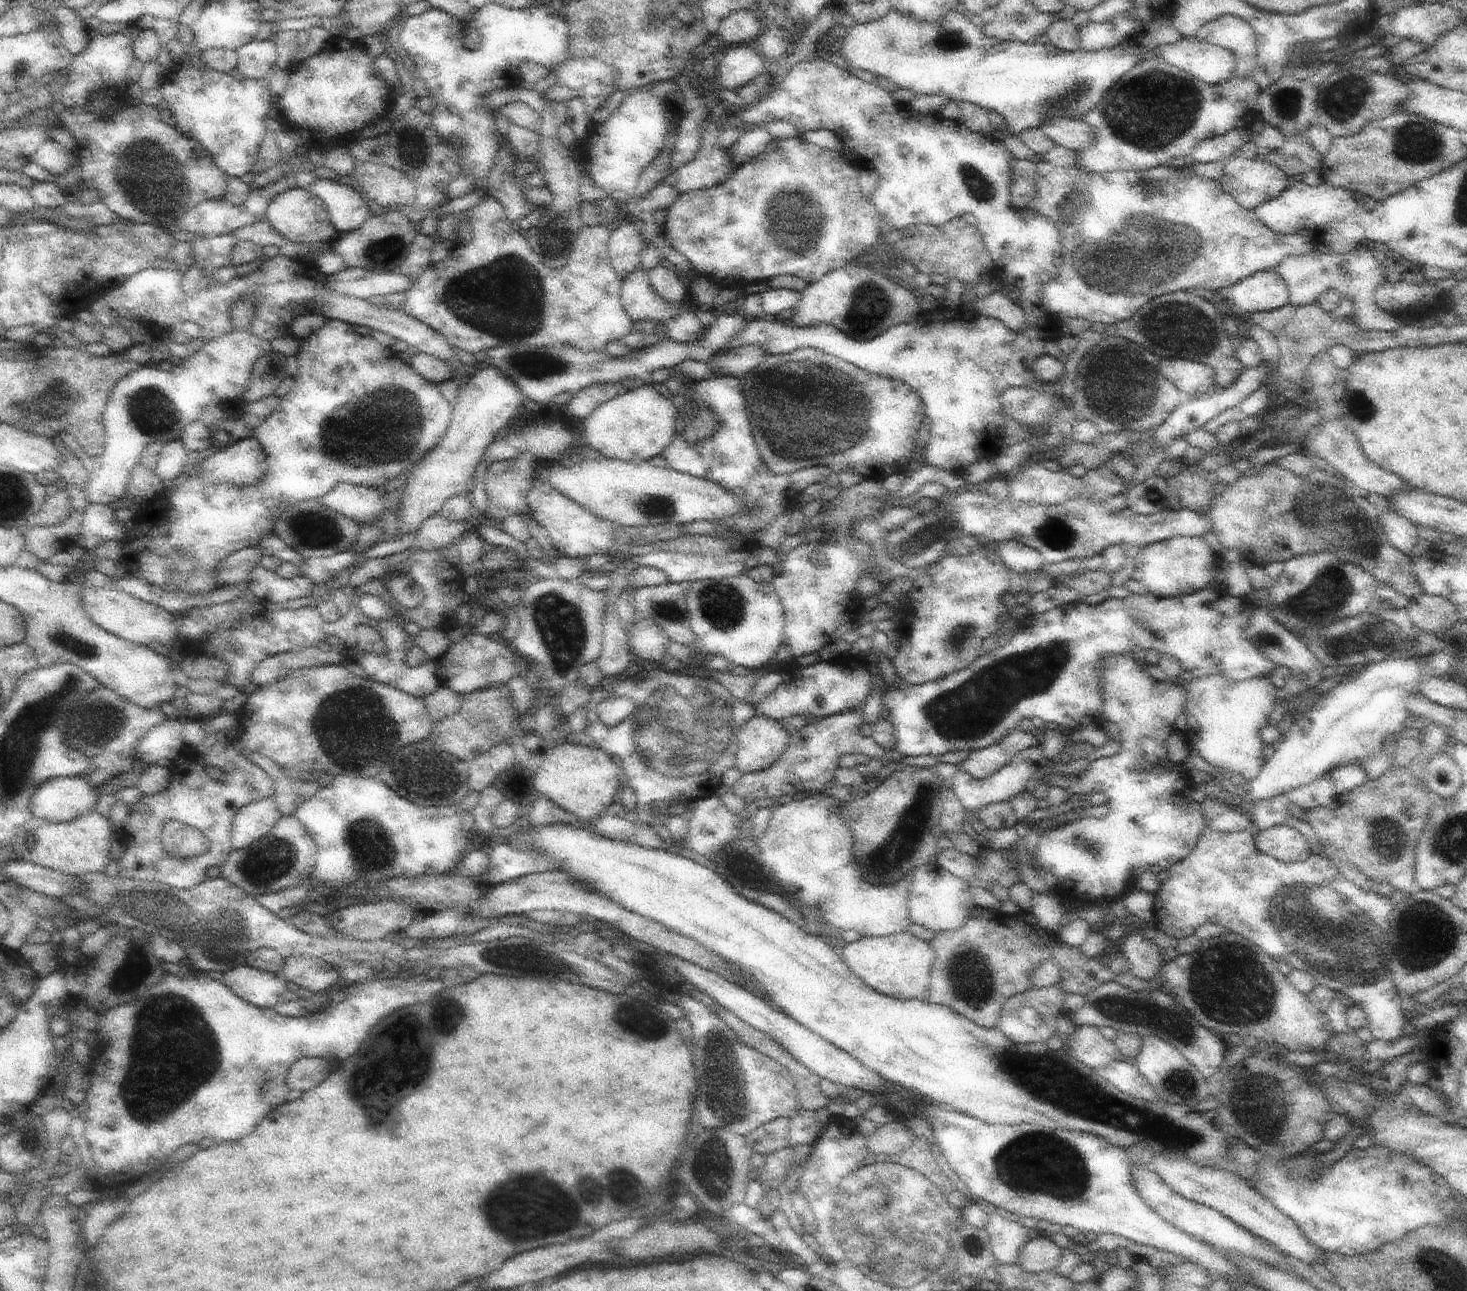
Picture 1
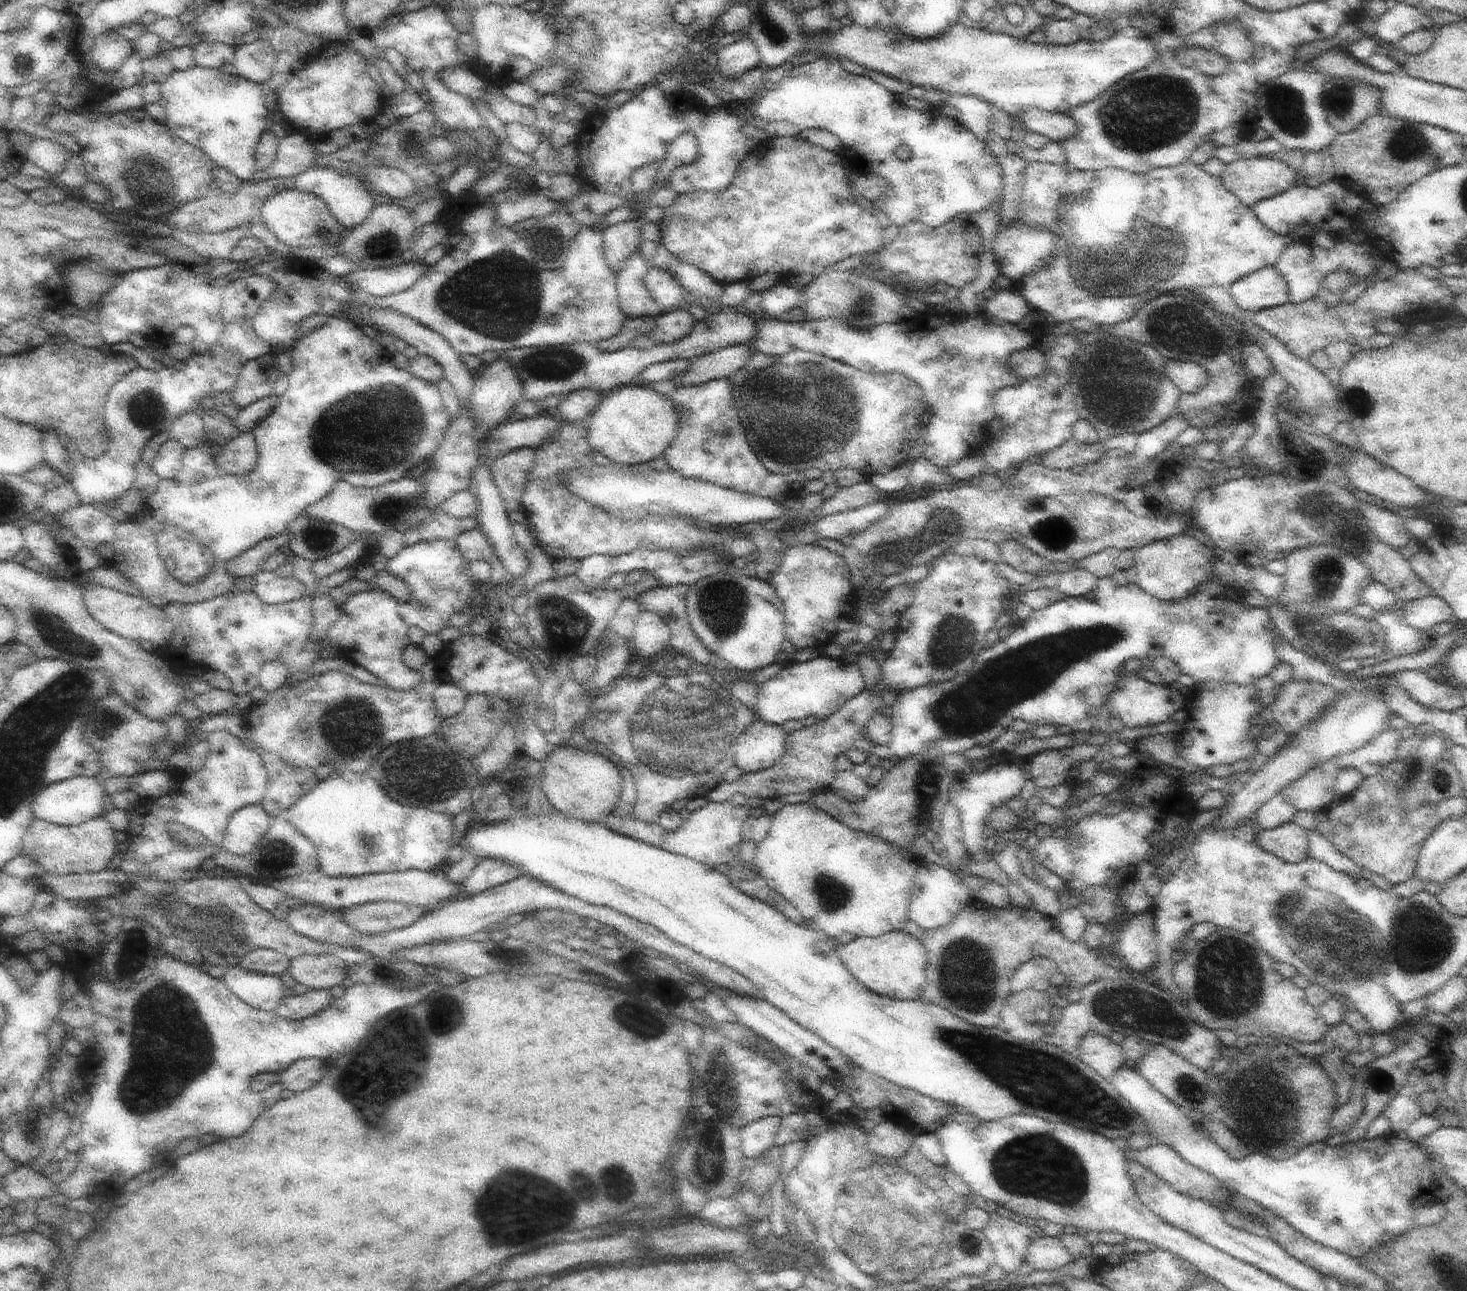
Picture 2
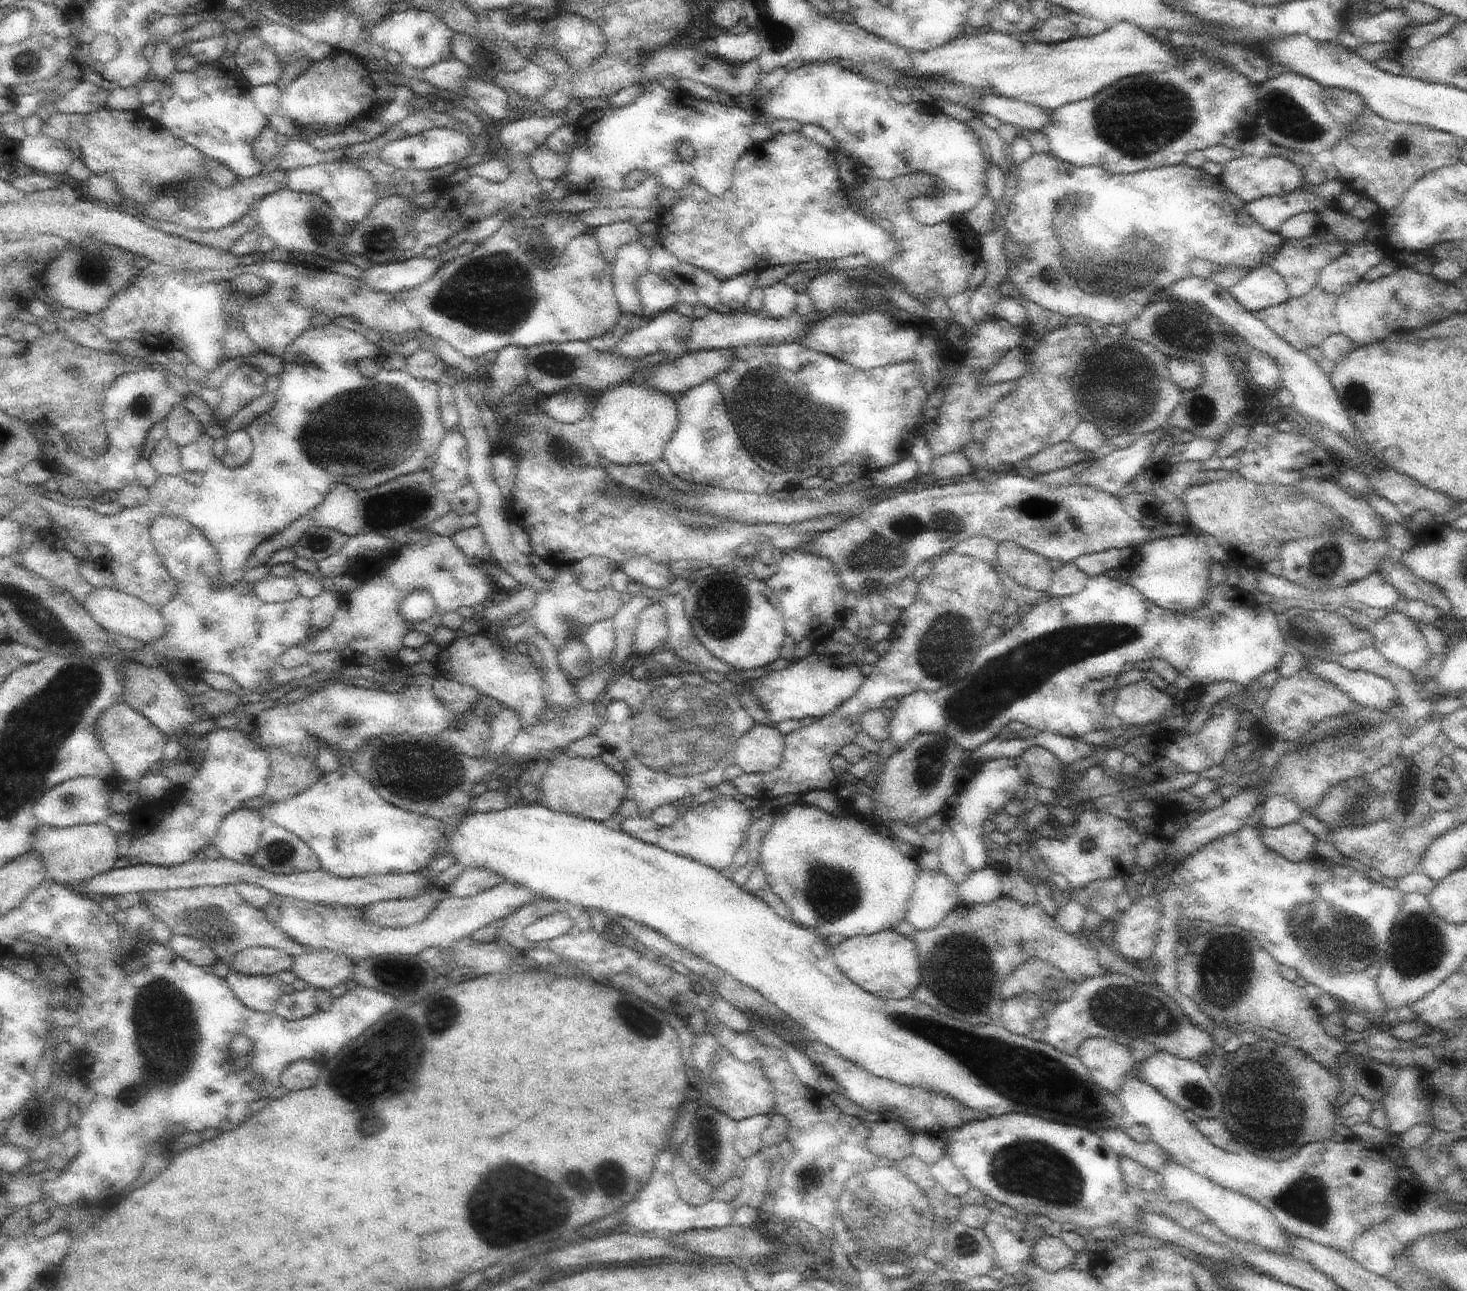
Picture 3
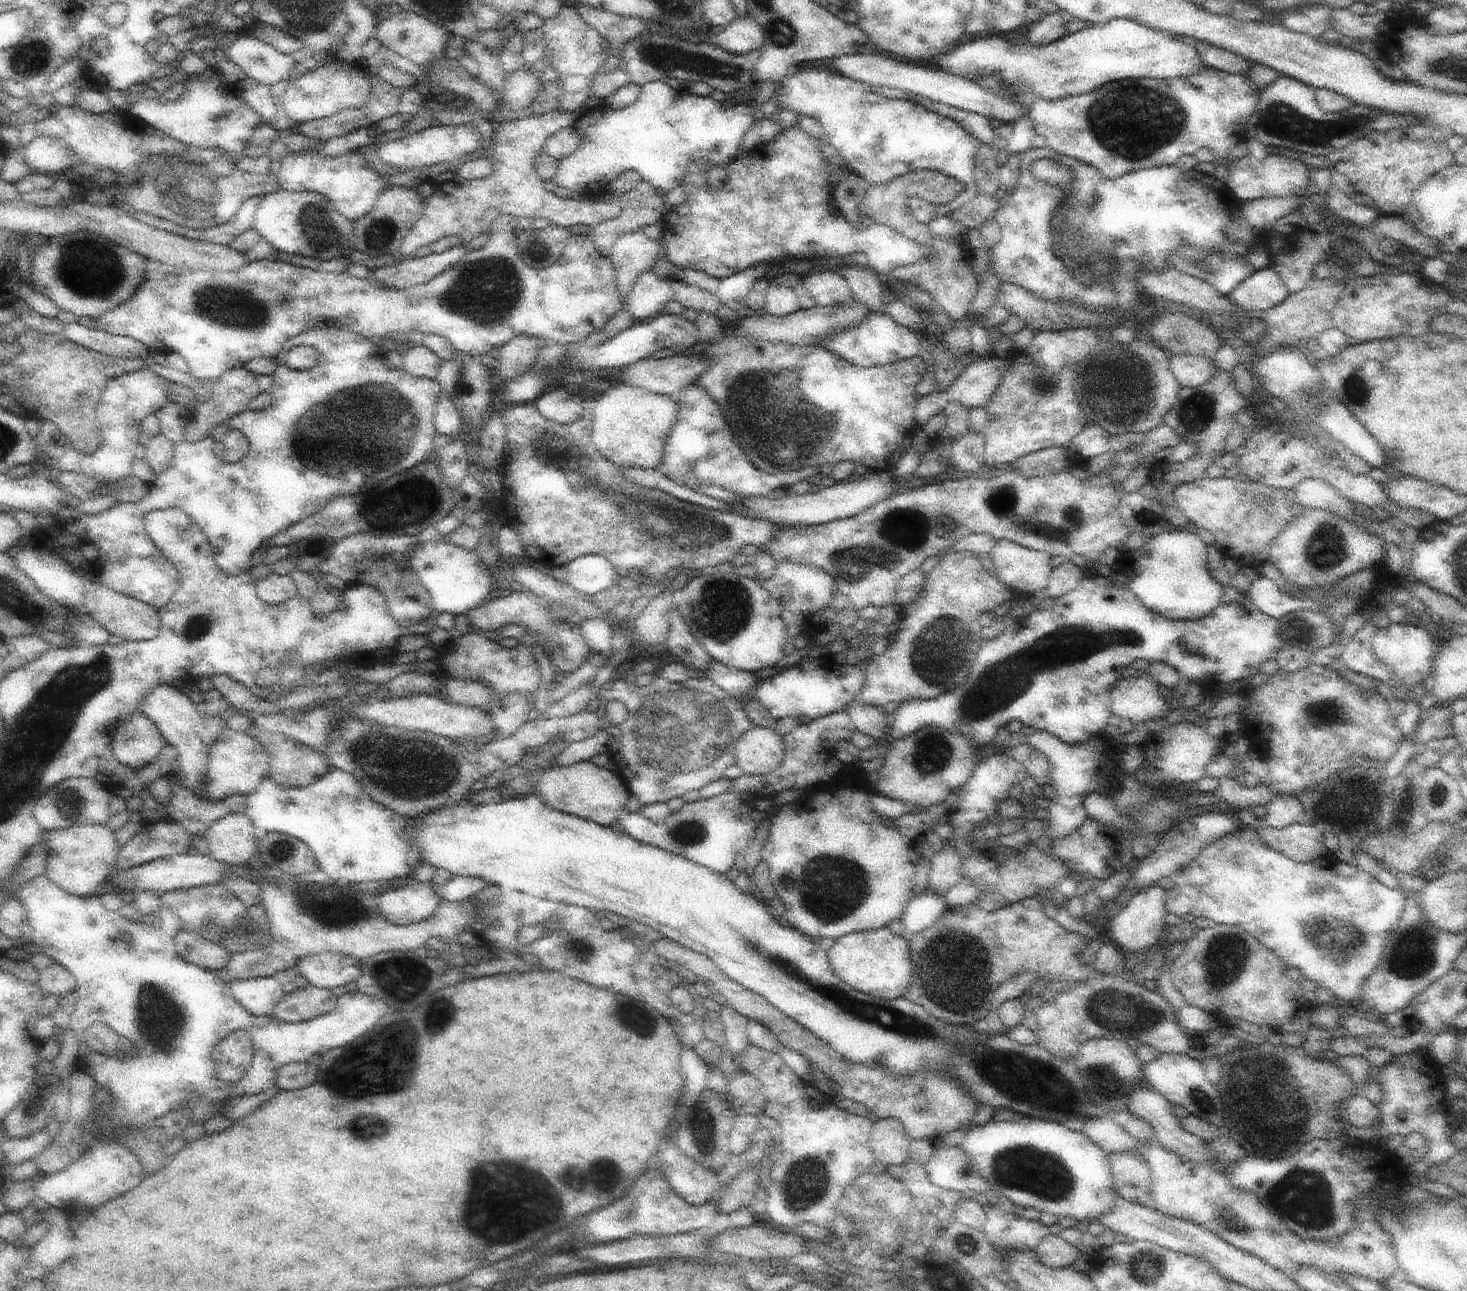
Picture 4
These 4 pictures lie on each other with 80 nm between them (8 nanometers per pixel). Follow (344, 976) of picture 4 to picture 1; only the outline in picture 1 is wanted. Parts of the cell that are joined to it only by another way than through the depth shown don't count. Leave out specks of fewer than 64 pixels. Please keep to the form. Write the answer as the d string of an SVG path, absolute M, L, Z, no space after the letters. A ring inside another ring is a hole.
M300 955L288 957L284 961L282 974L286 980L308 988L314 993L324 993L341 980L337 968L322 957Z

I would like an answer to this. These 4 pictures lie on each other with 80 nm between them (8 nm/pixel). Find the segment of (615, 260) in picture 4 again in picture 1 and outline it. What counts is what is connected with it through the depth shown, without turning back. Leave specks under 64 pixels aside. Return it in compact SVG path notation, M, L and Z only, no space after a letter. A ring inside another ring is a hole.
M638 269L629 279L621 284L621 299L623 307L633 321L656 319L657 321L669 321L682 313L696 315L701 310L696 300L690 295L680 302L673 303L660 296L651 285L648 271Z

